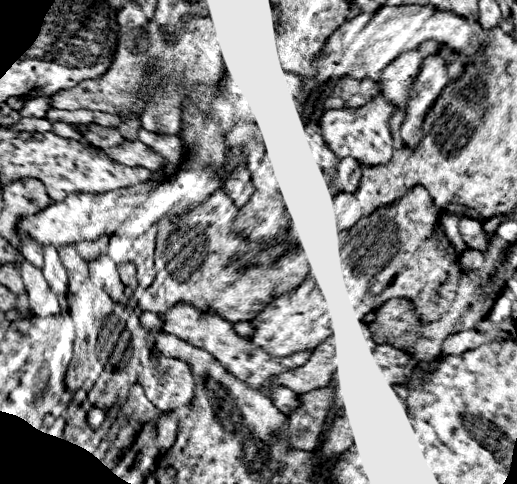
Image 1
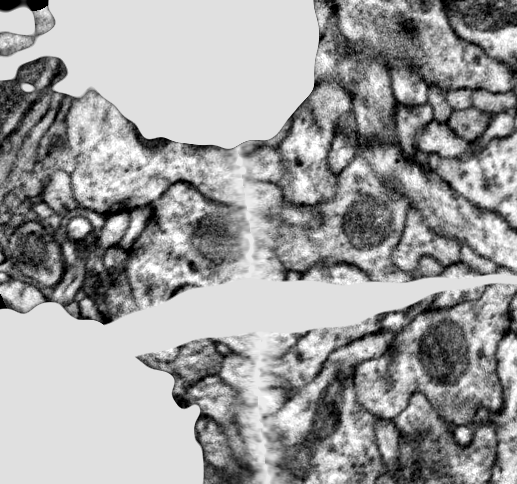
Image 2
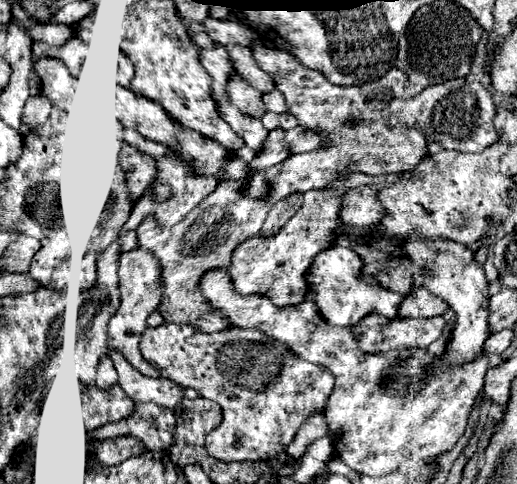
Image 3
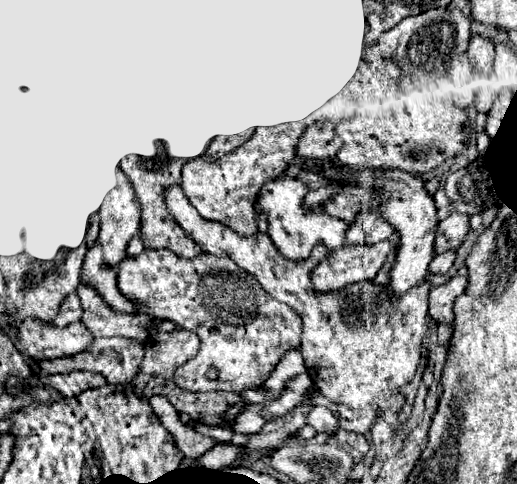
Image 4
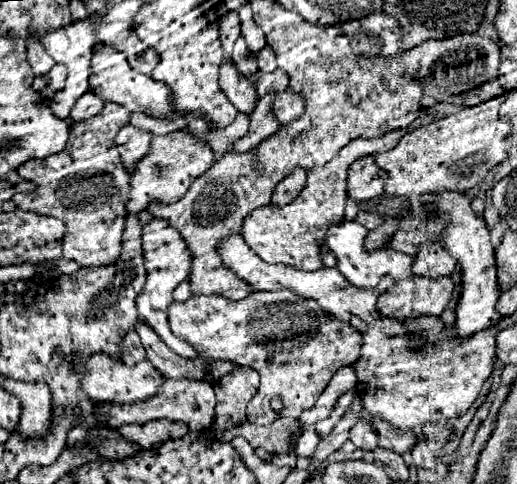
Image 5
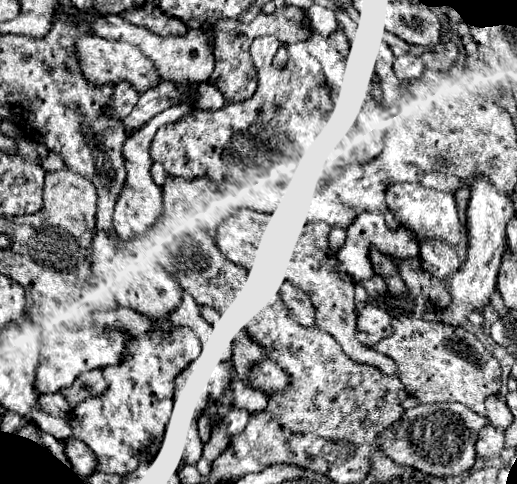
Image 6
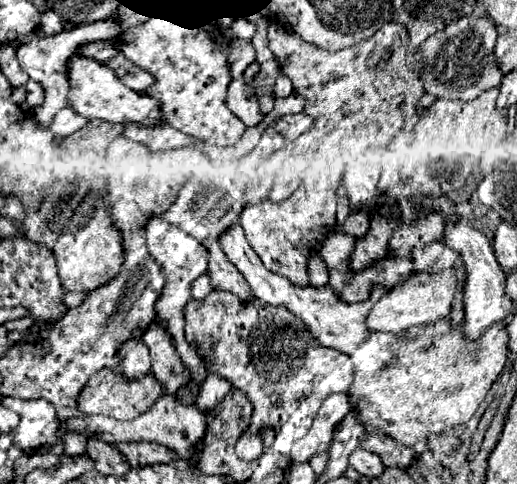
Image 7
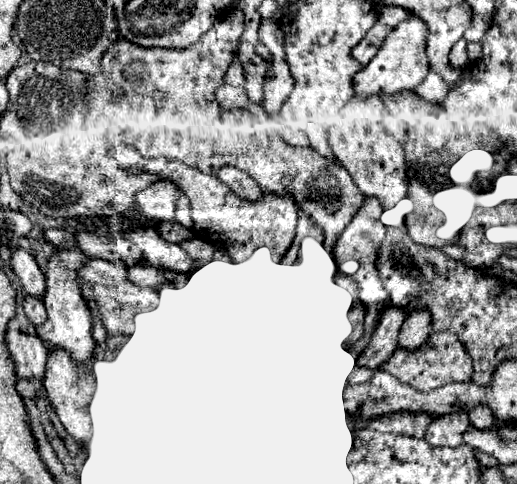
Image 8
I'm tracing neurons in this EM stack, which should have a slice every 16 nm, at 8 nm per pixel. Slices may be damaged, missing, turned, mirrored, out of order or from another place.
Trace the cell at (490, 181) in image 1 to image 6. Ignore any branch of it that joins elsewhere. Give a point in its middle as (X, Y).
(445, 134)

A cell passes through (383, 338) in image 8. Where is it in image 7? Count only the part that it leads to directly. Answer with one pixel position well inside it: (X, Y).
(165, 364)

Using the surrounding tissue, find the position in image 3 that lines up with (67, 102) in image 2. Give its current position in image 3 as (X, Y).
(461, 441)

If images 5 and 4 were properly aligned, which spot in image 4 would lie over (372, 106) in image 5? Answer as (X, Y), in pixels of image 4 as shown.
(356, 85)

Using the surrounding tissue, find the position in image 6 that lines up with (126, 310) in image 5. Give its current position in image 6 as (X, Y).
(113, 135)

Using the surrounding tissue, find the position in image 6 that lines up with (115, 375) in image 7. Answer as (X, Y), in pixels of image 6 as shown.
(106, 83)

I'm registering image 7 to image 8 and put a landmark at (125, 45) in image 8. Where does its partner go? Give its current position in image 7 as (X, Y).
(385, 28)

